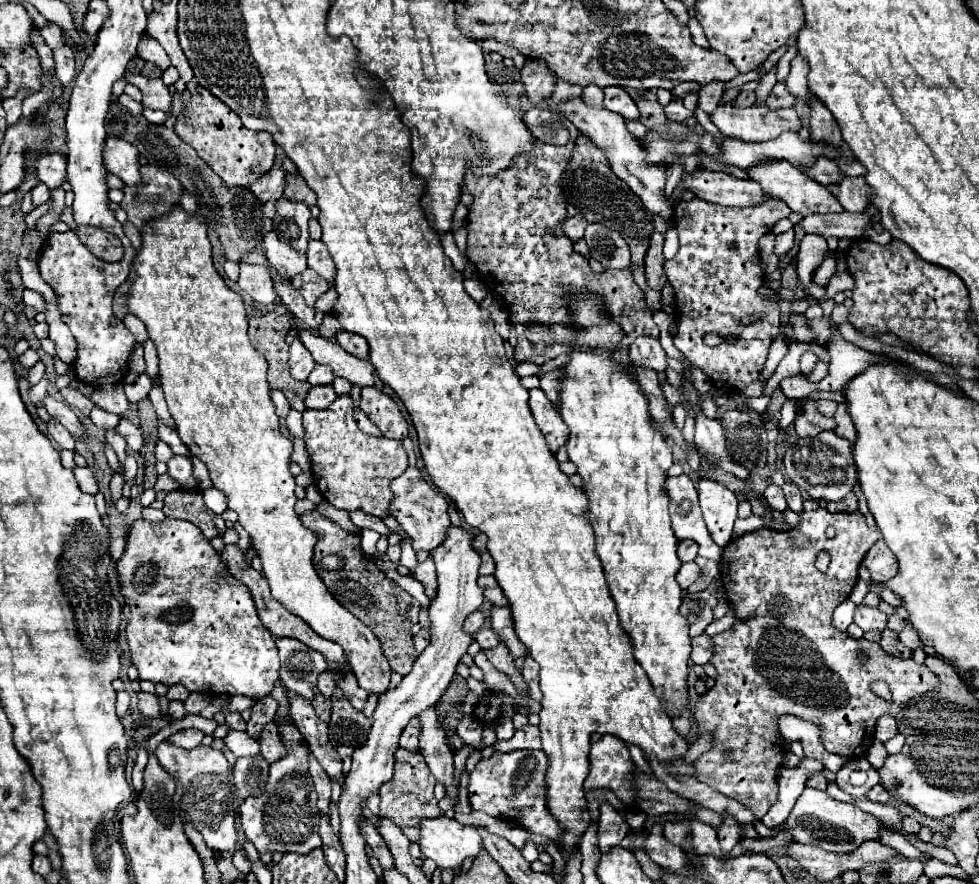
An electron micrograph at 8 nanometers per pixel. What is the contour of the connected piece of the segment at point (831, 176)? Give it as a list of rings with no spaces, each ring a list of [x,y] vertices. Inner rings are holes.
[[[823,156],[823,158],[817,158],[813,166],[805,166],[805,168],[801,168],[801,170],[803,170],[803,174],[807,174],[809,178],[813,178],[815,182],[819,182],[819,184],[823,184],[823,186],[837,184],[839,178],[843,178],[841,172],[839,172],[837,162],[825,158],[825,156]]]

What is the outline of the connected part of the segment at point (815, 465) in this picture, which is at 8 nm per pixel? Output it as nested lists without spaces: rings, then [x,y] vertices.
[[[823,430],[815,438],[797,438],[791,446],[787,446],[783,466],[787,478],[817,502],[841,502],[857,484],[857,466],[853,462],[851,444],[833,430]]]

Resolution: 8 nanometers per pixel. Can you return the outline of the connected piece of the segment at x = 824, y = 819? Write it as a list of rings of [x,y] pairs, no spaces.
[[[807,788],[801,794],[793,812],[779,828],[768,828],[760,820],[754,822],[753,826],[760,837],[771,838],[779,832],[785,832],[785,834],[791,834],[793,840],[799,844],[811,844],[811,846],[823,848],[827,852],[853,852],[853,848],[857,848],[865,840],[880,840],[882,827],[902,834],[905,832],[917,834],[921,830],[921,824],[915,818],[903,818],[901,828],[894,829],[874,815],[859,810],[857,806],[847,804],[847,802],[839,802],[839,800],[831,798],[825,790],[815,790],[815,788]]]

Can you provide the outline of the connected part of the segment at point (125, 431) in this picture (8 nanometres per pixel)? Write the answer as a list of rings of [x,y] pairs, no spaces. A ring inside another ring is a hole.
[[[121,418],[121,420],[119,420],[119,426],[117,426],[117,430],[119,430],[119,432],[125,436],[129,450],[133,450],[133,452],[139,452],[139,450],[143,448],[143,444],[145,444],[145,438],[143,438],[143,432],[141,432],[141,428],[139,428],[139,426],[135,426],[133,422],[129,422],[127,418]]]

